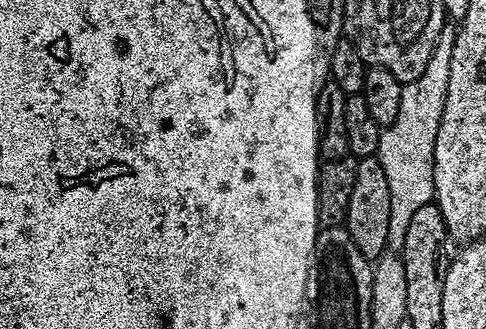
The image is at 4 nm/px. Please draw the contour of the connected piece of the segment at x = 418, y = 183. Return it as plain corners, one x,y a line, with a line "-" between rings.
440,34
429,65
411,83
404,83
401,105
396,120
383,127
379,142
378,160
389,181
389,237
388,244
402,248
405,229
421,205
432,202
435,197
433,181
433,149
437,145
437,129
441,125
441,113
445,109
445,97
449,93
449,61
453,57
454,34

